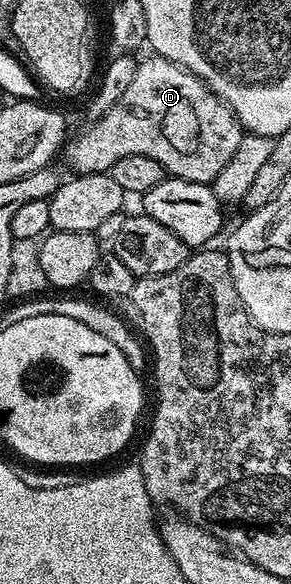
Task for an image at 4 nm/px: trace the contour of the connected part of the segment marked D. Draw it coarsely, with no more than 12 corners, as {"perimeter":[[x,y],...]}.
{"perimeter":[[157,55],[64,145],[78,175],[148,155],[210,185],[244,136],[199,77]]}

